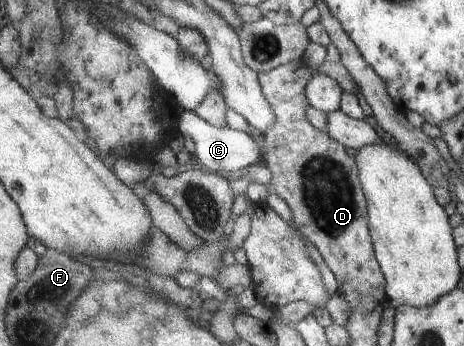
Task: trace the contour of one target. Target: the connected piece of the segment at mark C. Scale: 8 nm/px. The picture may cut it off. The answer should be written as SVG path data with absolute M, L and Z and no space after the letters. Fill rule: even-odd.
M183 111L179 116L178 134L192 138L195 144L195 152L198 162L203 169L219 174L219 172L246 170L251 165L261 162L261 151L255 139L246 132L233 130L231 127L215 128L205 122L196 111Z

